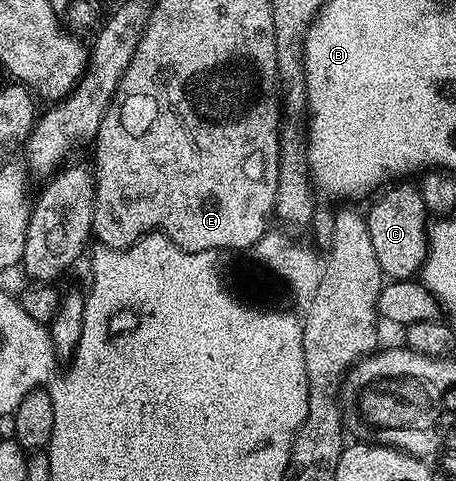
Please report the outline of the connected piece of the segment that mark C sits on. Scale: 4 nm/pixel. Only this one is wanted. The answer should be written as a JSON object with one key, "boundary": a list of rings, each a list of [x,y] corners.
{"boundary":[[[397,182],[386,187],[381,194],[370,206],[369,212],[364,213],[375,249],[375,258],[379,258],[381,271],[389,280],[416,277],[429,257],[429,230],[421,189],[413,182]]]}

